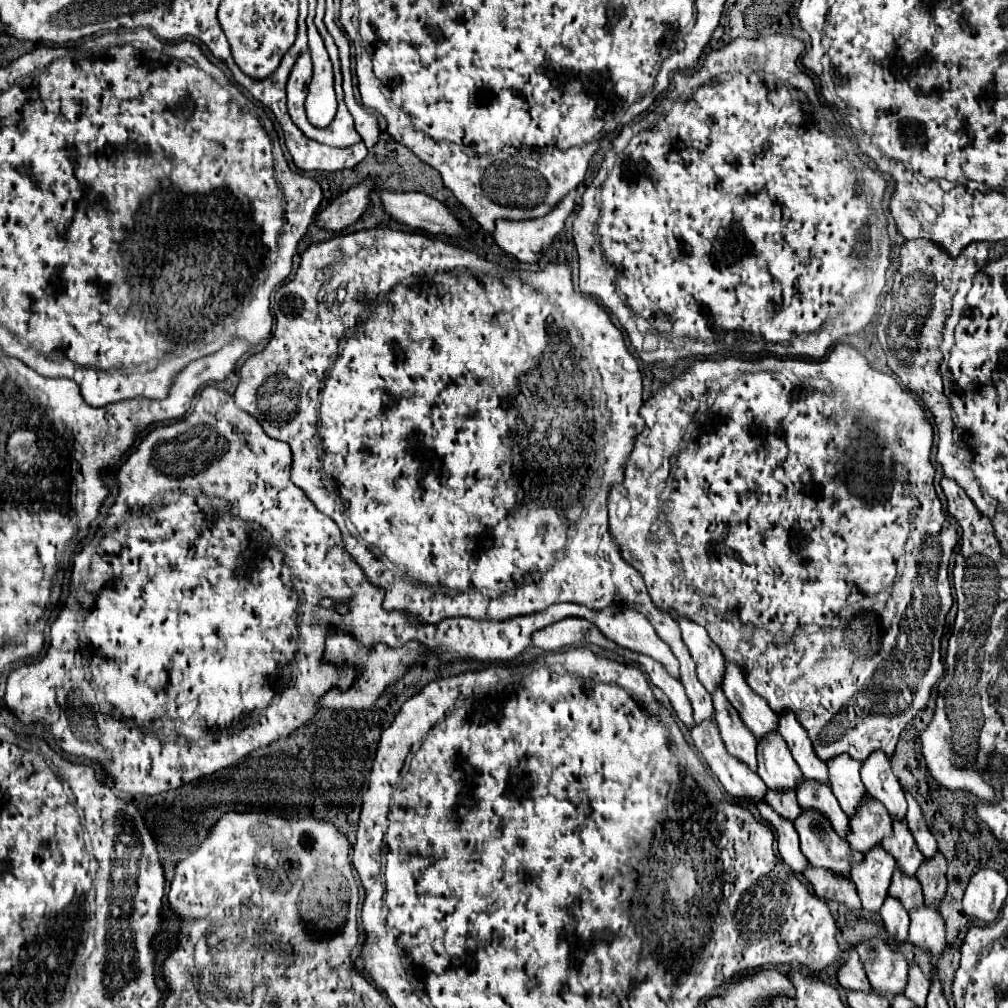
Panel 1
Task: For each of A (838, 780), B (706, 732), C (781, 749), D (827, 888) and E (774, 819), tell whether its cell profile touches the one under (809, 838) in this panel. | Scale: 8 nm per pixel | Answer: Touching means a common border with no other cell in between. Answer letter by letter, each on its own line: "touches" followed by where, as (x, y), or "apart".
A: apart
B: apart
C: apart
D: touches (828, 869)
E: touches (799, 843)

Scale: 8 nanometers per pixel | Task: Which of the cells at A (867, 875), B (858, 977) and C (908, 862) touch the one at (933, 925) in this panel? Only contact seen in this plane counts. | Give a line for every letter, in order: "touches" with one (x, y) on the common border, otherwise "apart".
A: apart
B: apart
C: apart

